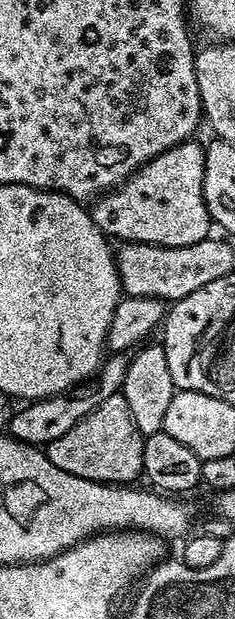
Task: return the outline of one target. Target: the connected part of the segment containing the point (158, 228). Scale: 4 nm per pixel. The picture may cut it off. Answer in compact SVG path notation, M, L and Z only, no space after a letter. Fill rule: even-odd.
M201 142L178 143L173 149L153 157L134 175L128 175L124 183L100 195L90 208L91 216L103 234L123 243L152 243L162 247L184 247L200 243L212 234L211 214L205 205L203 182L205 181L205 147Z

